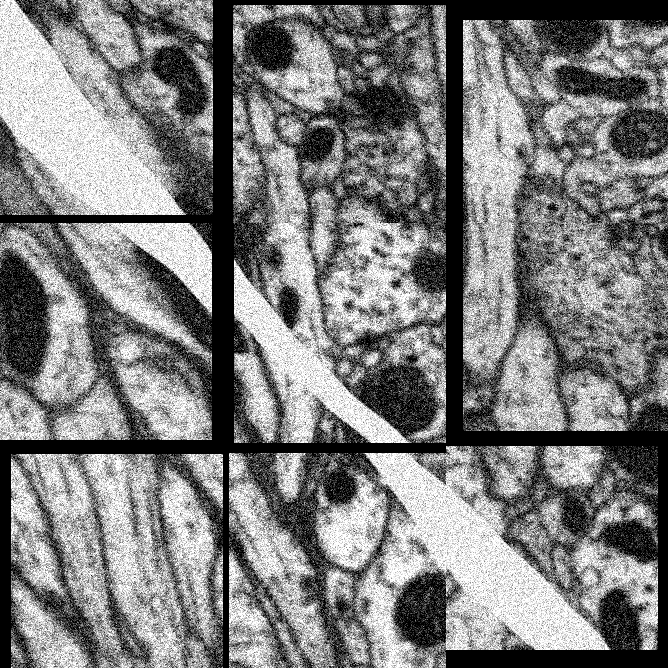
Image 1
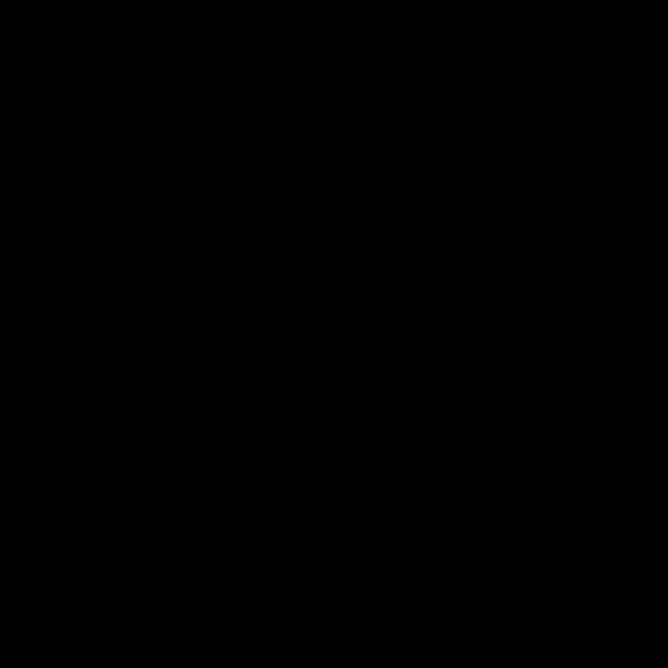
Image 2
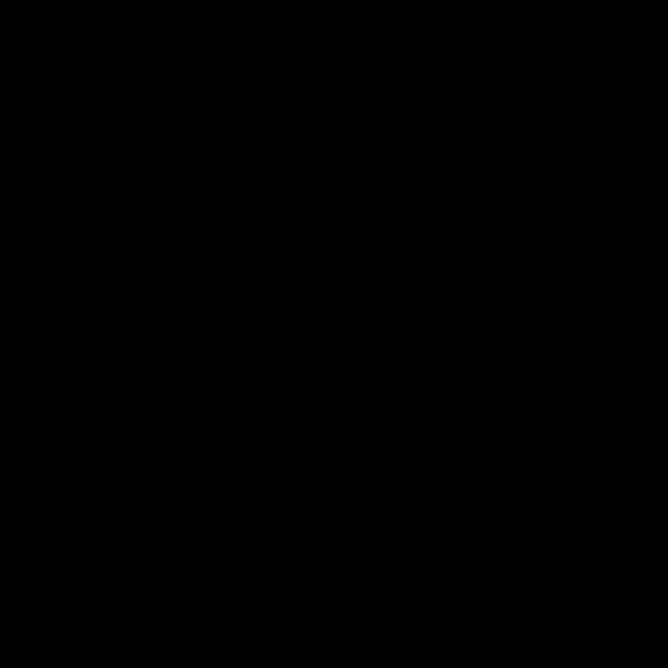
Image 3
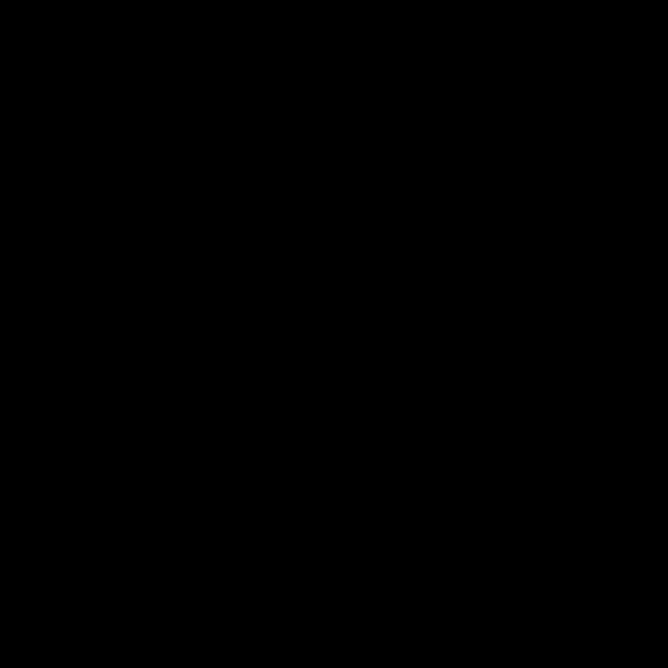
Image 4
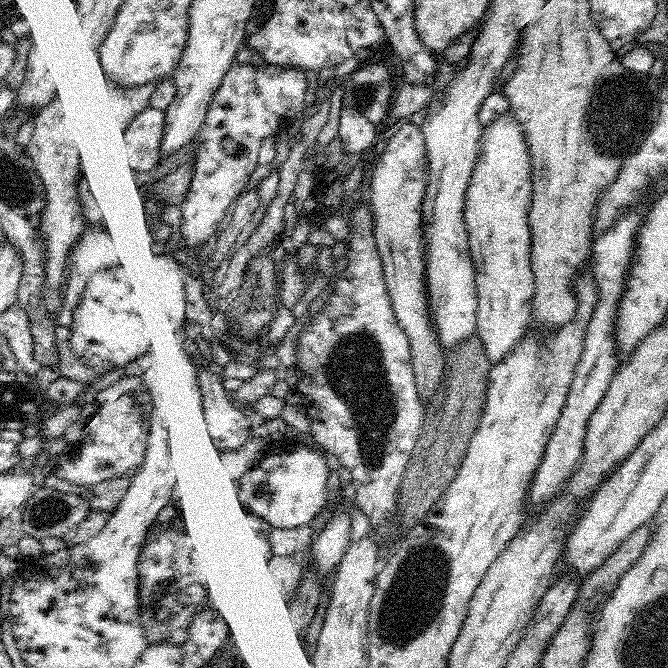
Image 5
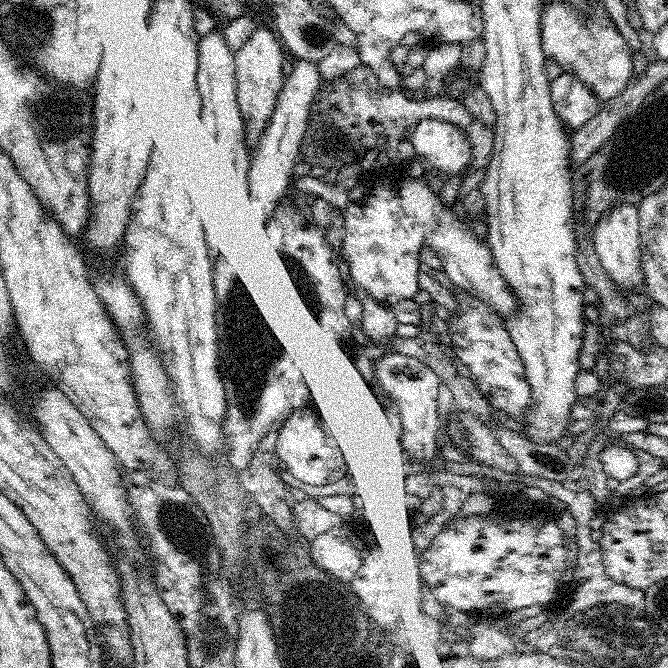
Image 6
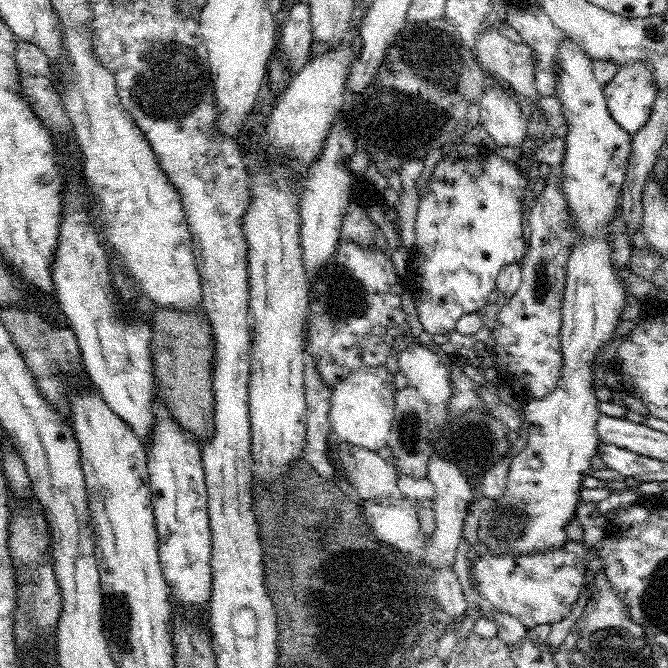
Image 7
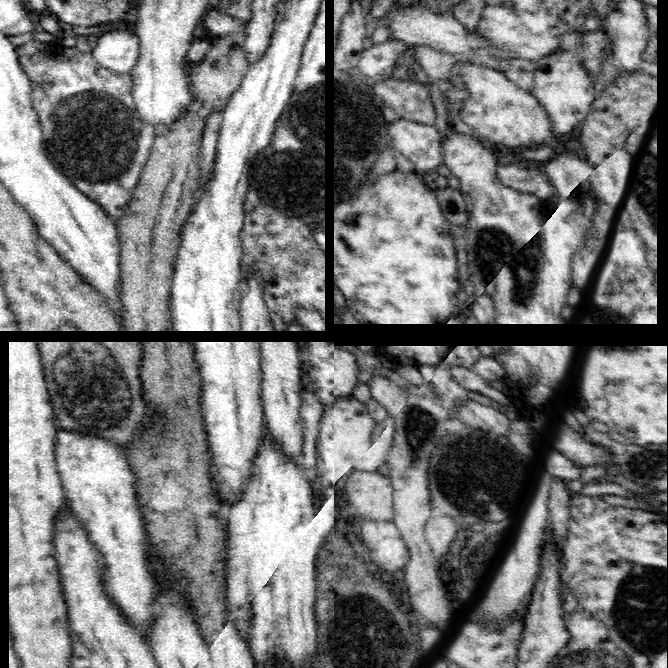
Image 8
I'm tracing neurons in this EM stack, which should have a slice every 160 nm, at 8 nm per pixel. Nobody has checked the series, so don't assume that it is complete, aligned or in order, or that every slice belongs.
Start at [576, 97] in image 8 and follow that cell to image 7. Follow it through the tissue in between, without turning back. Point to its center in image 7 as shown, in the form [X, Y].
[631, 96]

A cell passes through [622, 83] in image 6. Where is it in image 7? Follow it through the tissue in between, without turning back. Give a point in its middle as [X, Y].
[600, 34]

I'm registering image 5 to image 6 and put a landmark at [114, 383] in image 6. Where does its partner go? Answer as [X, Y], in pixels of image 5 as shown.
[492, 433]

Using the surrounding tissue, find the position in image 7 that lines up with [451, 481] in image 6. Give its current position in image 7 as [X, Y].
[475, 485]

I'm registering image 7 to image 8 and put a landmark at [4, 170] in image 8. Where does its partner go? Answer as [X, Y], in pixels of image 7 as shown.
[82, 114]

